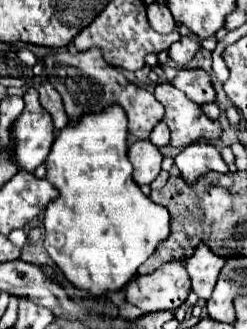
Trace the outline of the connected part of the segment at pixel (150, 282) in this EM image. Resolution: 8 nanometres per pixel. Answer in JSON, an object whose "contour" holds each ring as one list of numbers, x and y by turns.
{"contour":[[168,262,150,276,136,276,126,288,126,302,142,312,176,310,188,296,190,278,184,262]]}

